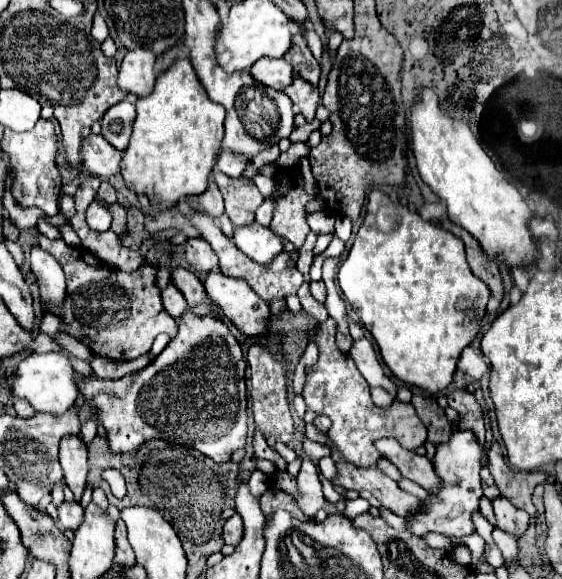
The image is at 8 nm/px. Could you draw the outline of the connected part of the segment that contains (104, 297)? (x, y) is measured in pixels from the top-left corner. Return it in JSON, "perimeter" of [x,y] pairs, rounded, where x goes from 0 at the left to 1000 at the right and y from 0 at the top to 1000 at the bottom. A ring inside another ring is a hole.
{"perimeter":[[[68,406],[68,423],[110,458],[117,475],[117,513],[96,541],[117,561],[114,572],[157,596],[167,613],[228,623],[263,610],[285,575],[313,582],[313,554],[288,534],[278,461],[253,458],[242,472],[224,472],[189,458],[149,427],[117,423],[114,413],[89,416]]]}

